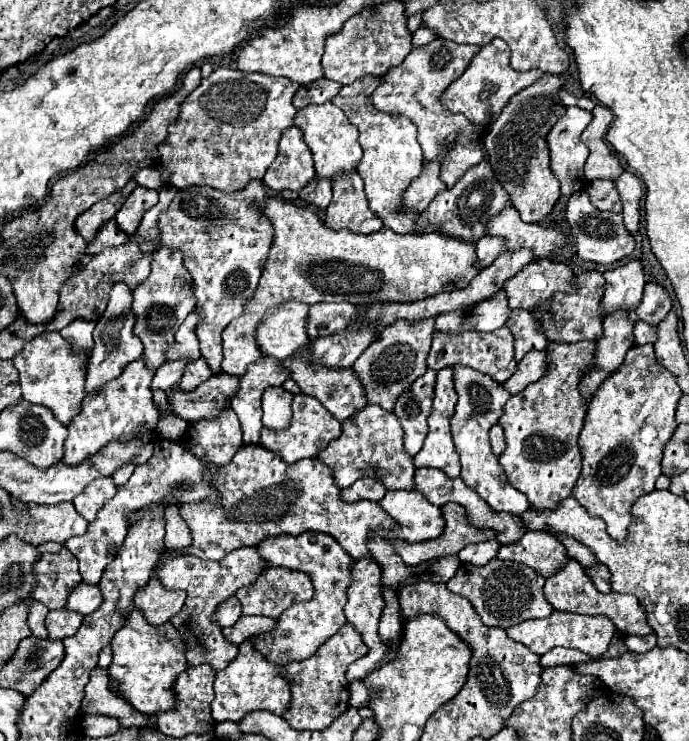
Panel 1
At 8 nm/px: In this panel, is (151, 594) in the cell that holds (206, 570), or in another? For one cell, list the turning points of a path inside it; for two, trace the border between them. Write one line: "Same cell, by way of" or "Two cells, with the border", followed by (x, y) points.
Two cells, with the border (155, 572), (165, 588), (184, 590), (187, 593), (182, 610), (177, 615), (174, 615), (170, 622)

